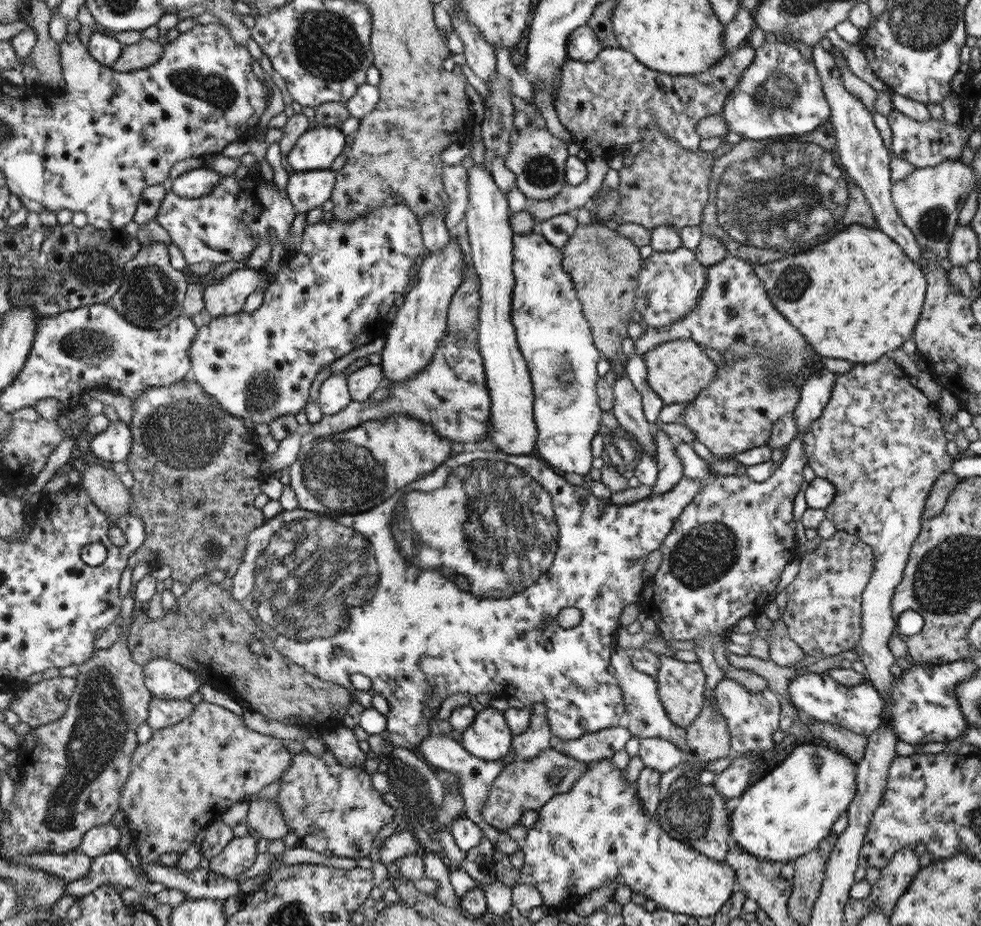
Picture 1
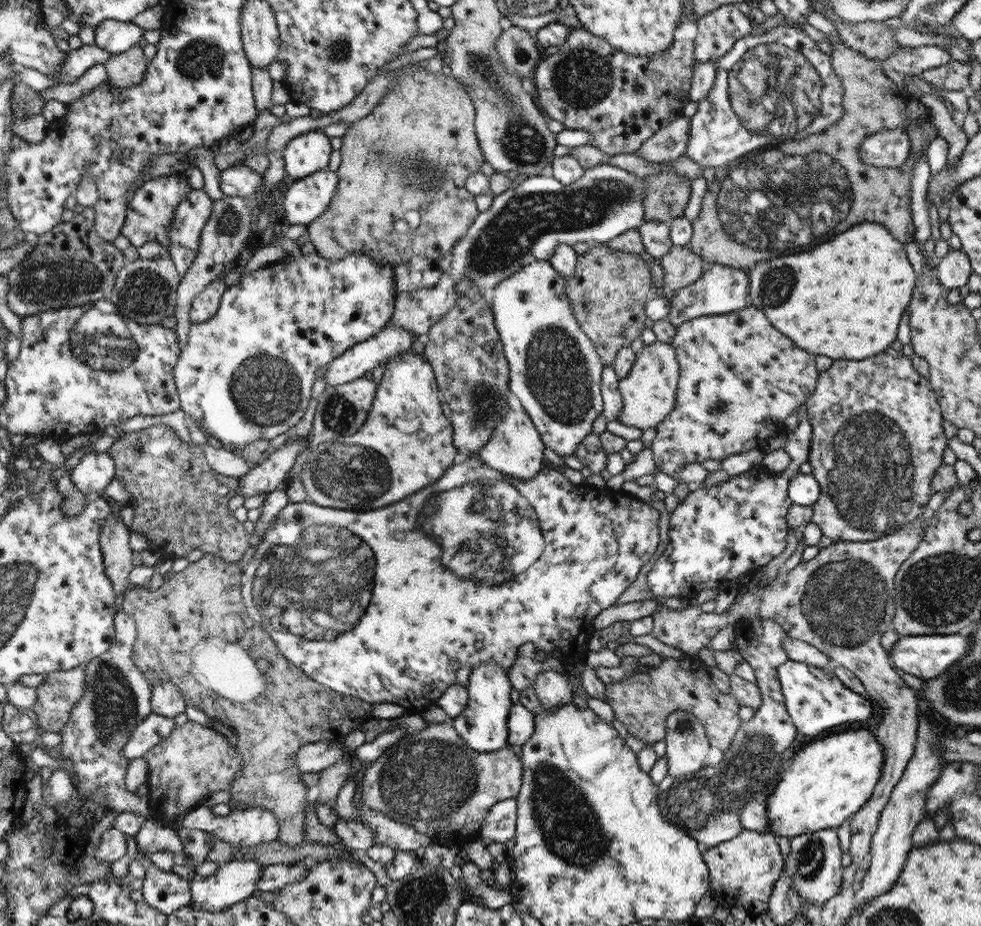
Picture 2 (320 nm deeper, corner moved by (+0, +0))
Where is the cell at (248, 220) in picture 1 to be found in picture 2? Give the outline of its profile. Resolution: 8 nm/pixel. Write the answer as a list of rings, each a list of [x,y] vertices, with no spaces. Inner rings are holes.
[[[193,188],[179,205],[173,224],[169,226],[171,244],[185,246],[197,254],[201,245],[201,230],[212,212],[212,203],[205,191]]]

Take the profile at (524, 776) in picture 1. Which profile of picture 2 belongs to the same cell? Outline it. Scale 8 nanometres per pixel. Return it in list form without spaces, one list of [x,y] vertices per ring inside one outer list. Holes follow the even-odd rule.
[[[451,721],[443,723],[429,723],[423,730],[418,730],[402,737],[398,742],[395,742],[386,749],[382,756],[379,756],[373,763],[367,765],[367,769],[360,780],[360,799],[361,804],[365,804],[368,808],[371,808],[374,812],[384,812],[386,816],[393,818],[396,822],[404,822],[405,824],[412,825],[418,833],[426,834],[431,840],[440,845],[453,845],[463,838],[470,838],[470,835],[478,833],[486,818],[487,811],[491,806],[494,806],[497,802],[506,799],[515,799],[516,795],[521,789],[521,774],[522,765],[521,758],[509,746],[500,750],[495,750],[489,753],[479,753],[472,750],[466,743],[464,743],[460,735],[456,732]]]

